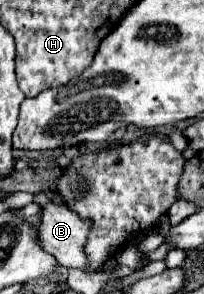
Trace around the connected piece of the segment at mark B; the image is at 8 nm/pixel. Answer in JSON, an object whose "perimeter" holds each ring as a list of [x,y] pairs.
{"perimeter":[[[37,194],[35,202],[39,202],[43,206],[43,220],[39,224],[39,238],[41,238],[43,248],[47,248],[47,252],[51,252],[59,260],[59,264],[63,264],[65,268],[77,268],[77,270],[89,274],[91,262],[87,258],[85,244],[87,244],[87,238],[91,232],[91,220],[81,218],[67,206],[57,206],[57,204],[49,202],[45,194]]]}

